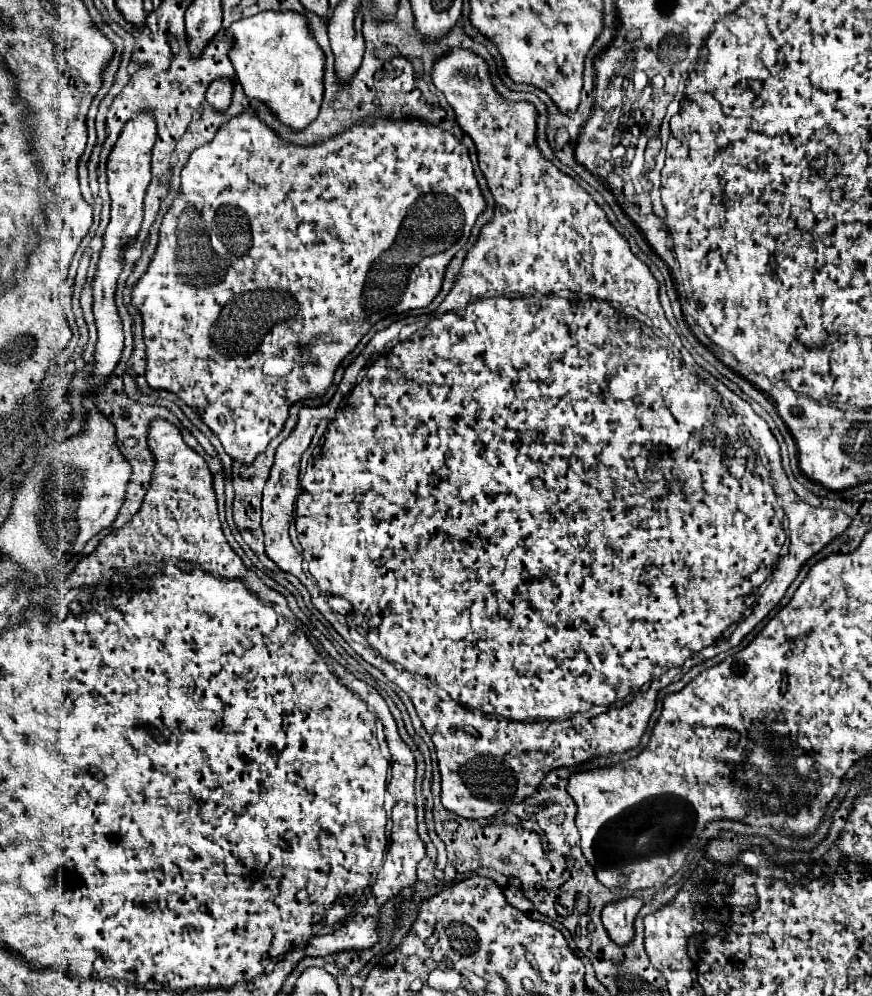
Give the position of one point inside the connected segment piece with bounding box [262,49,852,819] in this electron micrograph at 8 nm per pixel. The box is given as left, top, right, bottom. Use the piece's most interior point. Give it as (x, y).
(531, 503)

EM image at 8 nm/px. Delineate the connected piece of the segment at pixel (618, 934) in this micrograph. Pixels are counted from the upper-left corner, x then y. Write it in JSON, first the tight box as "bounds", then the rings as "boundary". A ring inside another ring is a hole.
{"bounds":[602,897,644,947],"boundary":[[[630,897],[616,903],[608,903],[602,909],[602,925],[618,947],[624,947],[634,939],[634,919],[642,905],[644,903],[640,899]]]}

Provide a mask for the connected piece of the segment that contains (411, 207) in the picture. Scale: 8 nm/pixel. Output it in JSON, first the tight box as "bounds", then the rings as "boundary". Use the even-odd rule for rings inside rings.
{"bounds":[132,111,484,463],"boundary":[[[252,111],[248,113],[242,113],[238,117],[234,117],[232,121],[224,123],[222,129],[216,133],[214,141],[208,143],[208,145],[202,145],[198,147],[196,151],[192,151],[190,155],[190,161],[186,163],[186,167],[182,169],[182,187],[180,187],[180,195],[178,199],[174,201],[174,205],[168,209],[168,213],[164,215],[164,221],[162,221],[162,227],[160,227],[160,241],[158,241],[158,249],[150,261],[150,267],[148,271],[140,277],[140,281],[134,285],[134,291],[132,291],[132,305],[140,311],[142,319],[144,319],[144,343],[146,343],[146,381],[152,389],[166,389],[166,391],[172,391],[176,393],[182,401],[194,401],[196,397],[204,397],[206,399],[206,405],[204,405],[204,411],[202,411],[202,421],[218,435],[220,443],[224,445],[226,453],[232,457],[232,459],[238,459],[242,463],[252,463],[254,457],[258,453],[262,453],[266,449],[266,445],[270,443],[272,437],[276,437],[280,431],[282,431],[282,425],[288,417],[288,409],[292,403],[304,399],[304,397],[322,397],[326,393],[326,389],[332,385],[332,377],[340,365],[340,361],[360,343],[360,339],[368,333],[368,329],[378,323],[380,319],[384,319],[386,315],[394,315],[394,313],[402,313],[402,311],[408,311],[408,309],[420,309],[420,307],[426,307],[440,291],[442,287],[442,277],[444,277],[444,269],[448,265],[448,261],[456,255],[458,249],[464,247],[464,243],[468,241],[470,237],[470,229],[476,221],[476,217],[484,211],[484,197],[480,193],[480,187],[476,183],[476,177],[474,177],[474,171],[472,171],[472,163],[470,163],[470,157],[468,157],[468,151],[466,147],[462,145],[460,139],[456,139],[450,131],[442,131],[440,127],[434,127],[434,125],[424,125],[420,121],[408,121],[408,119],[376,119],[376,125],[354,125],[350,129],[346,129],[344,133],[340,133],[338,137],[332,137],[324,143],[318,143],[318,145],[312,145],[312,147],[298,147],[298,145],[290,145],[290,143],[284,143],[282,139],[278,139],[278,135],[266,127]]]}

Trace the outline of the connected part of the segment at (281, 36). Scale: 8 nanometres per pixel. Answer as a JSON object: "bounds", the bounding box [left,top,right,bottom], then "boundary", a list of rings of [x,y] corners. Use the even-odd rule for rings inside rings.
{"bounds":[228,11,324,129],"boundary":[[[264,11],[264,19],[240,19],[230,25],[228,33],[228,57],[244,93],[262,101],[286,127],[306,129],[318,117],[324,91],[324,53],[310,35],[306,19],[292,11]]]}

